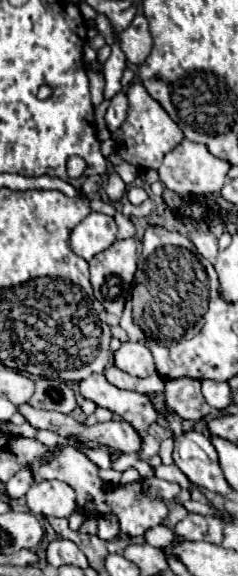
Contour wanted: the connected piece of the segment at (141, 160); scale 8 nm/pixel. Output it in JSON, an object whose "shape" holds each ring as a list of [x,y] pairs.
{"shape":[[[131,83],[127,87],[127,99],[129,99],[127,119],[113,135],[115,151],[129,165],[135,165],[139,169],[157,169],[165,153],[173,151],[183,141],[183,131],[165,113],[165,109],[145,91],[141,83]]]}

